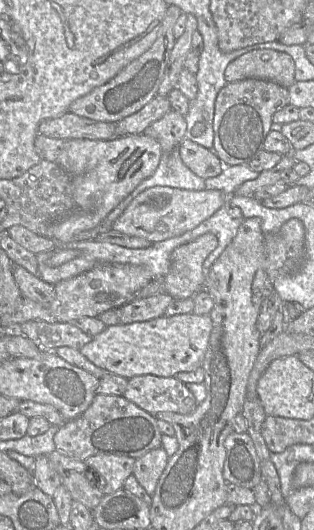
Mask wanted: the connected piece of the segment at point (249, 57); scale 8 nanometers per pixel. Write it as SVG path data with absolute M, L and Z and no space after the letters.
M257 49L247 52L229 63L225 69L227 82L255 78L273 81L284 88L295 83L295 62L281 51Z

